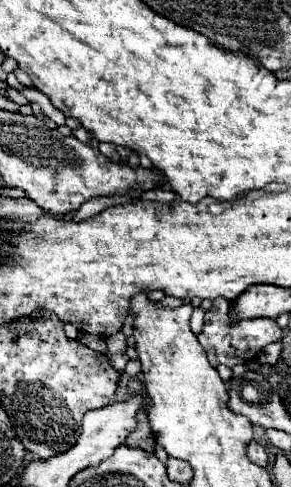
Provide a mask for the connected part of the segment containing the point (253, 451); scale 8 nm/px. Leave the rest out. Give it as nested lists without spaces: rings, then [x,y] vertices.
[[[252,441],[250,445],[248,445],[248,457],[250,457],[250,461],[252,463],[256,463],[256,465],[260,465],[260,467],[268,467],[268,463],[270,463],[270,455],[264,451],[264,447],[260,447],[256,441]]]

